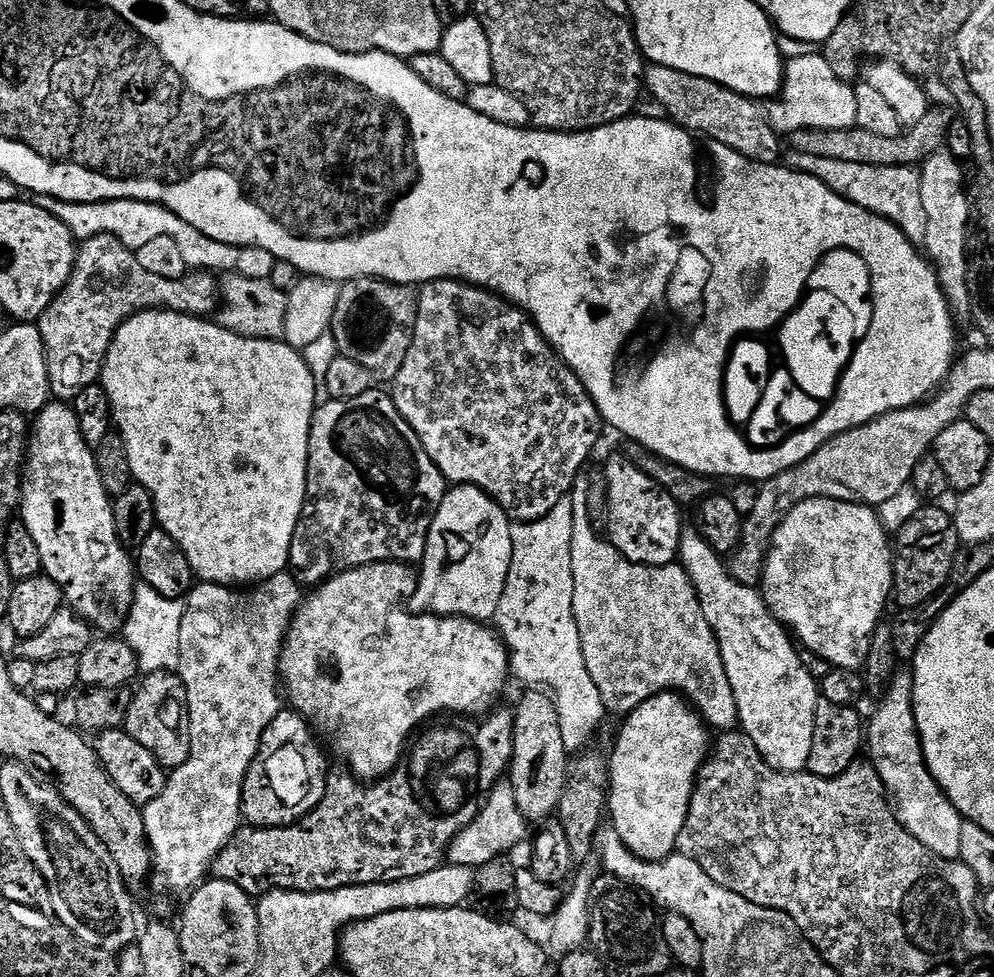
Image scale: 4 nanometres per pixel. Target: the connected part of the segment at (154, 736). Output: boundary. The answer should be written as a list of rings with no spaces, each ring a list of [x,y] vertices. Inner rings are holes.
[[[175,671],[149,672],[143,679],[139,681],[140,689],[135,689],[123,729],[130,734],[130,738],[134,738],[134,742],[142,742],[142,746],[154,754],[165,770],[182,766],[182,762],[190,758],[186,686]]]

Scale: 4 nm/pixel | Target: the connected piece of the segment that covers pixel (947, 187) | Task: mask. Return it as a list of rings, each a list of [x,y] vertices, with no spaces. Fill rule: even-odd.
[[[941,150],[924,161],[919,169],[922,186],[922,207],[926,210],[926,238],[922,248],[927,259],[936,270],[936,277],[944,297],[948,299],[948,307],[952,309],[957,321],[967,321],[972,315],[972,288],[968,285],[968,194],[966,191],[965,165],[953,158],[947,150]]]

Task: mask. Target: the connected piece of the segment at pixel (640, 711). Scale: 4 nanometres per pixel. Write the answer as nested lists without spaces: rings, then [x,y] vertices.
[[[662,692],[659,696],[650,698],[642,706],[638,706],[634,711],[627,713],[624,725],[620,728],[620,737],[616,740],[616,745],[612,748],[612,756],[610,755],[610,771],[608,773],[608,806],[607,815],[610,817],[611,827],[616,829],[616,833],[622,838],[622,842],[626,842],[626,846],[638,858],[643,860],[665,860],[667,856],[673,855],[677,851],[680,843],[680,831],[686,822],[686,814],[690,806],[690,798],[692,797],[692,788],[696,785],[696,776],[700,773],[701,766],[710,752],[710,740],[708,744],[709,729],[703,720],[700,719],[695,708],[684,699],[683,696],[672,692]]]

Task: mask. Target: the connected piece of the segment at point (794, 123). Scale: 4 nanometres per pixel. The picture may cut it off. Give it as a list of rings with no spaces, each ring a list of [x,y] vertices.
[[[808,50],[805,56],[789,59],[784,66],[784,81],[775,98],[766,104],[766,115],[770,126],[778,134],[791,134],[798,130],[838,130],[856,127],[854,118],[855,87],[839,80],[830,70],[830,62],[822,54]]]

